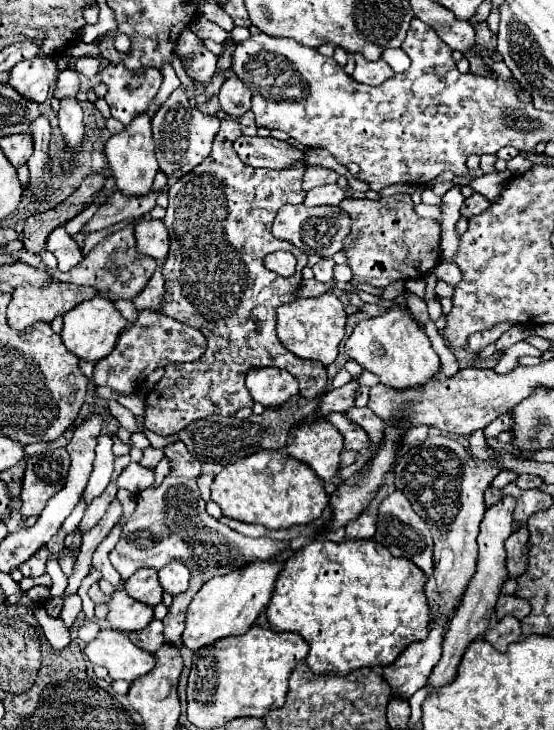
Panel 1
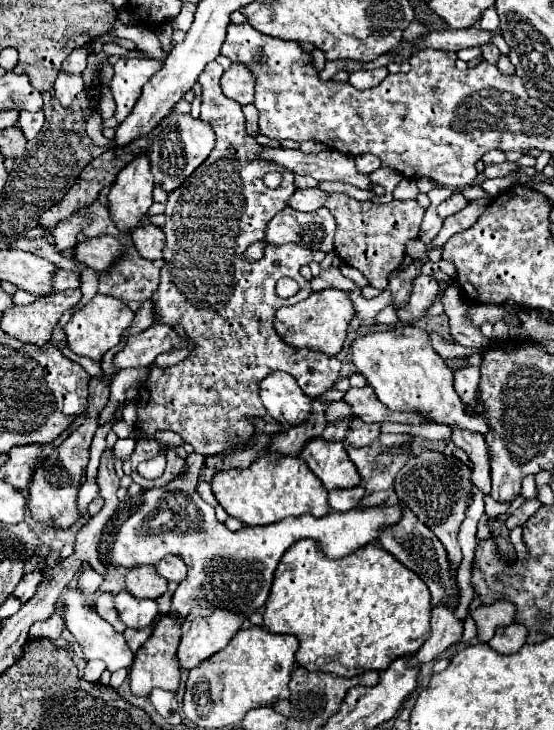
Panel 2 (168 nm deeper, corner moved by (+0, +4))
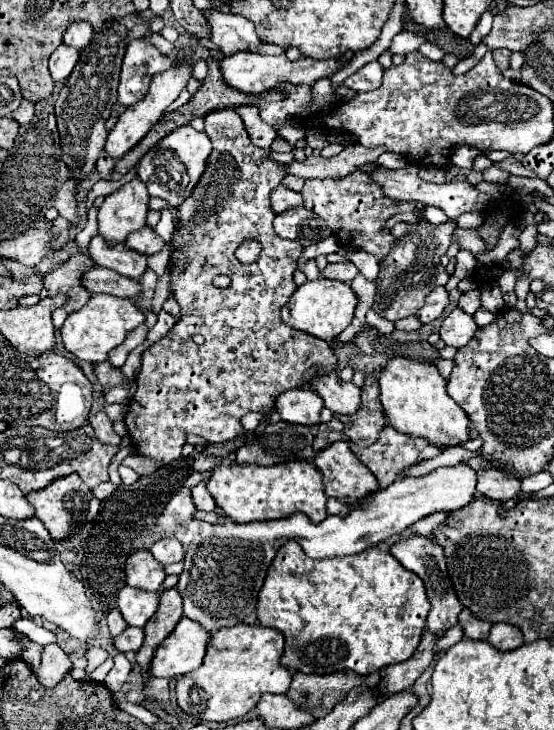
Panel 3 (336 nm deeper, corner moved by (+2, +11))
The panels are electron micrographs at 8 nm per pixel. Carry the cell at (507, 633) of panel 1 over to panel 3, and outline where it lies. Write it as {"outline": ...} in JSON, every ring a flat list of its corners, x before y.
{"outline":[[502,622,492,626,488,642,498,650,514,650,524,644,522,632,518,628,514,628,512,624,502,624]]}

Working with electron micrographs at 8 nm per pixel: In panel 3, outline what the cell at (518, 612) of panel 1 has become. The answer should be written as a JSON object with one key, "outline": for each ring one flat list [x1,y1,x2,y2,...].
{"outline":[[464,608,458,616,458,622,462,624,464,628,464,636,470,638,470,640,488,640,488,634,490,634,490,622,486,620,478,620,468,608]]}

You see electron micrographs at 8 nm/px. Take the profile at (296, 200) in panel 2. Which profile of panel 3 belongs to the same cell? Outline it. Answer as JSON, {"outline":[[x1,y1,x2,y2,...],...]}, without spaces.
{"outline":[[276,186,270,194,270,202,272,202,272,210,276,214,288,210,288,208,298,208,302,206,302,194,300,192,294,192,286,186]]}

